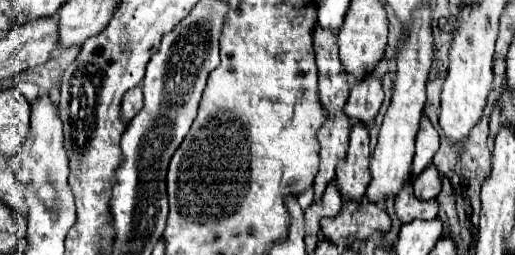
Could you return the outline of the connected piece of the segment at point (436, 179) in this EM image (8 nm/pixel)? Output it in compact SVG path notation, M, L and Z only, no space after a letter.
M431 164L427 166L421 176L417 176L413 180L413 188L415 188L415 196L421 200L433 200L437 198L437 194L441 192L441 176L437 172L437 168Z

